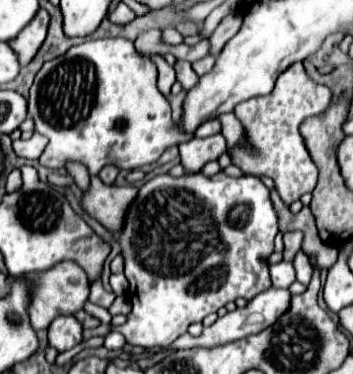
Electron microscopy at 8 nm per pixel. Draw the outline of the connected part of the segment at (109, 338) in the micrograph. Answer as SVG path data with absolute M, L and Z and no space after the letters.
M118 333L106 335L106 343L104 343L106 349L110 349L110 351L120 351L124 345L126 345L126 339L124 339L122 335L118 335Z

